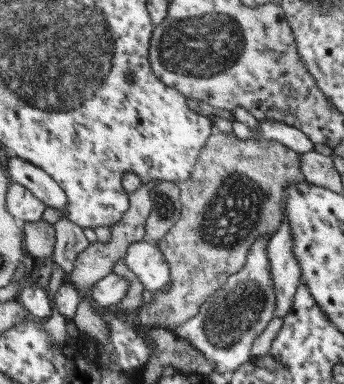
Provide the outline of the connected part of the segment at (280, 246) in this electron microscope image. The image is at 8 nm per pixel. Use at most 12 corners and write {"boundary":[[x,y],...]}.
{"boundary":[[285,215],[268,244],[275,317],[294,306],[302,267]]}

